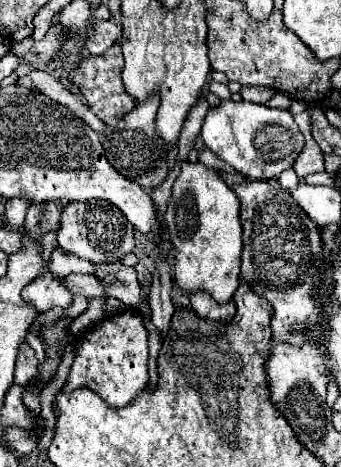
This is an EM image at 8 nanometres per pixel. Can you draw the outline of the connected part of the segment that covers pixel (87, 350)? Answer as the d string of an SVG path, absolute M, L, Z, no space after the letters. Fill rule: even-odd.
M126 309L122 313L102 319L78 339L76 357L74 357L74 363L70 365L70 373L62 387L62 393L72 393L76 389L86 387L94 391L96 395L100 395L110 407L120 409L120 407L126 407L136 395L140 395L140 391L146 385L148 385L148 333L142 325L142 315L134 309Z

